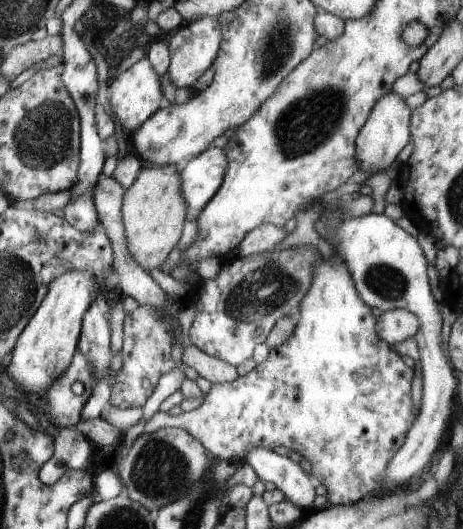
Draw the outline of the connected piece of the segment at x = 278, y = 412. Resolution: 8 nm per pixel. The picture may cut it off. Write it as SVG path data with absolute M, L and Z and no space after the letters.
M333 247L334 252L334 258L331 260L331 262L322 262L318 263L316 268L314 269L314 277L312 285L310 286L309 292L302 298L301 304L300 304L300 312L297 314L298 321L295 327L295 330L293 331L293 334L279 347L272 348L271 352L268 356L268 358L264 361L264 363L258 364L254 370L251 370L247 375L239 376L237 380L230 382L230 383L213 383L210 391L205 394L204 401L202 404L191 411L184 411L181 414L178 415L170 415L169 413L164 413L163 411L157 411L151 420L149 420L146 423L143 423L141 426L143 432L145 433L152 433L156 430L159 430L160 428L176 428L176 429L187 429L198 441L201 441L203 443L203 446L210 452L211 455L213 455L217 459L222 459L223 461L231 461L236 462L239 464L239 462L246 462L246 455L252 448L261 447L270 451L273 451L273 448L275 446L285 446L285 448L289 448L290 450L295 450L295 452L299 452L299 454L302 456L302 458L306 458L311 462L311 468L313 471L313 474L317 481L320 482L320 484L323 484L325 488L327 489L326 492L326 498L328 499L328 506L330 505L348 505L354 502L357 502L359 499L365 499L367 496L370 496L371 494L377 493L377 491L383 491L384 488L382 487L382 481L384 480L384 476L386 475L386 468L389 464L389 461L393 458L393 455L405 444L405 437L408 433L408 430L411 428L411 425L413 424L413 421L416 419L416 416L418 415L418 410L413 405L413 398L411 397L411 381L413 378L414 373L414 367L407 366L407 363L403 361L403 358L397 351L395 351L394 347L390 345L388 342L385 342L384 340L381 340L379 338L379 335L376 331L376 322L377 319L375 315L373 315L373 312L371 311L371 307L368 304L365 304L365 301L358 295L356 286L354 285L353 279L351 278L349 269L346 267L346 264L342 261L342 258L339 257L336 254L336 248Z

